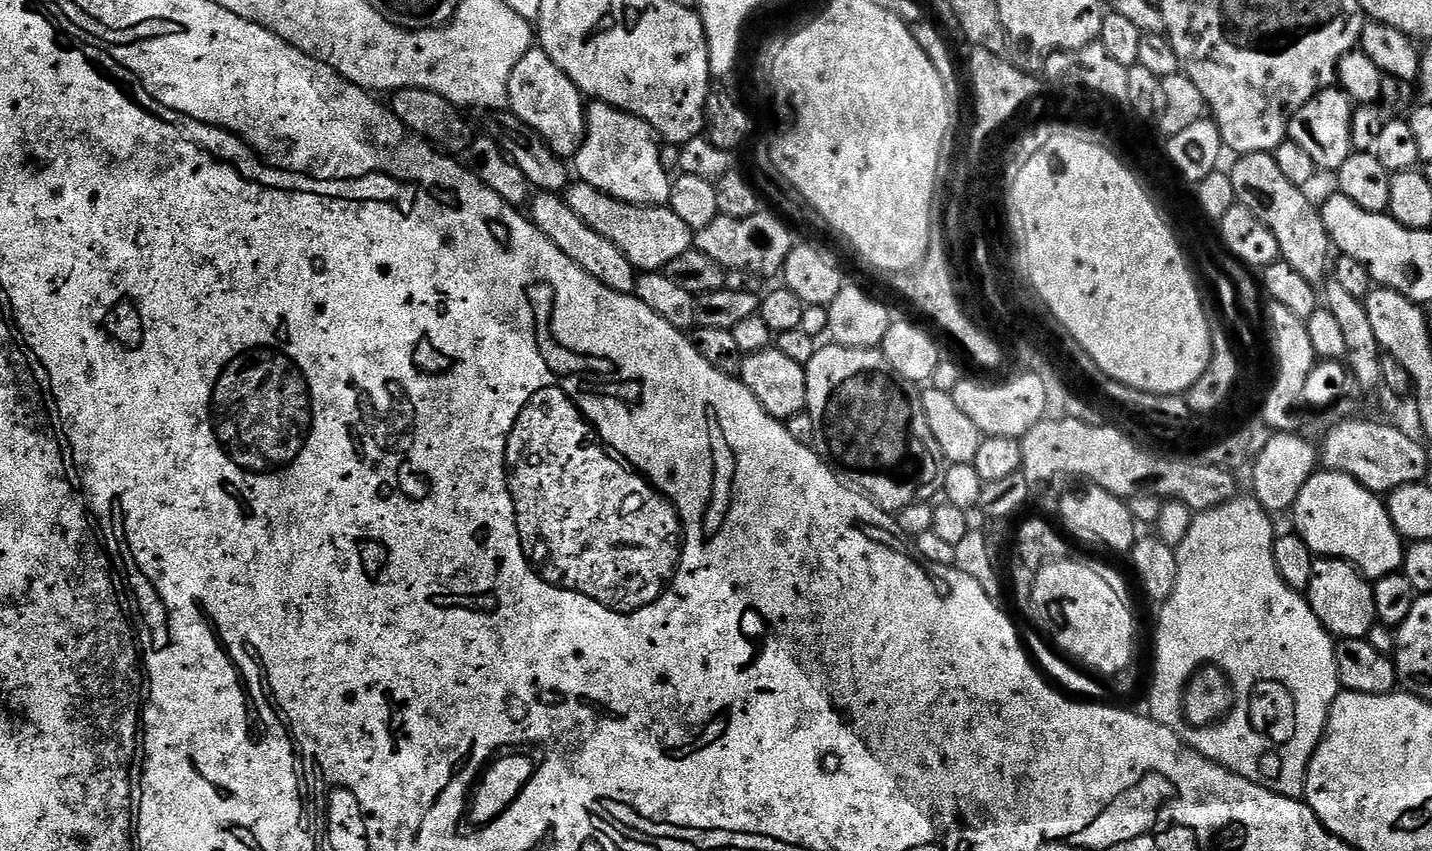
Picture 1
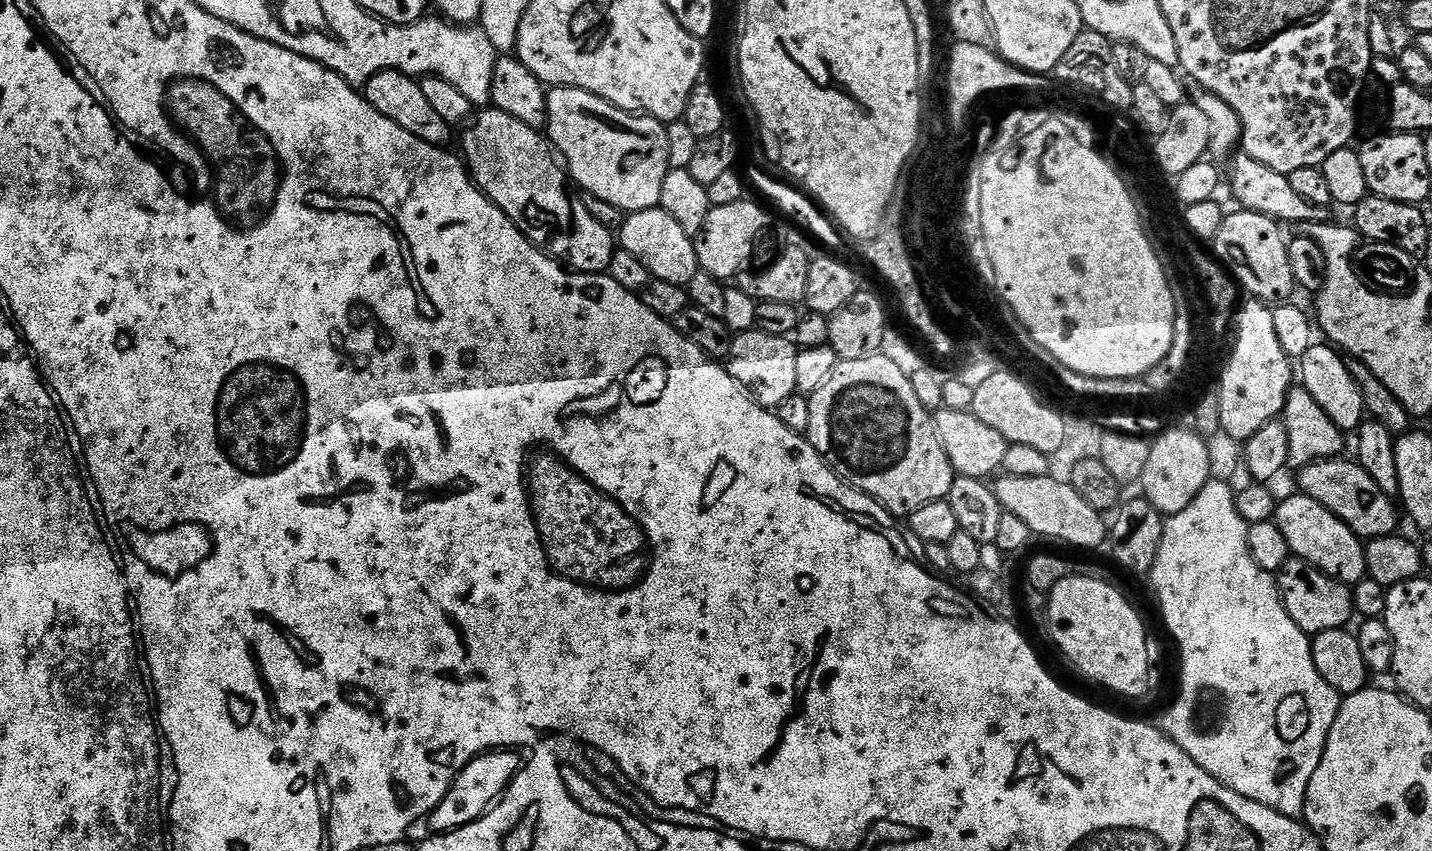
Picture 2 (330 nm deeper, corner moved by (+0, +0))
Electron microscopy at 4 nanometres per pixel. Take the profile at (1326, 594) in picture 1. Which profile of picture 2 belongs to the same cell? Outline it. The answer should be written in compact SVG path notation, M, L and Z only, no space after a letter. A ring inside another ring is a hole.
M1290 558L1278 573L1278 583L1286 613L1294 618L1296 625L1307 632L1309 637L1351 625L1352 616L1354 617L1352 588L1318 570L1318 566L1299 558Z

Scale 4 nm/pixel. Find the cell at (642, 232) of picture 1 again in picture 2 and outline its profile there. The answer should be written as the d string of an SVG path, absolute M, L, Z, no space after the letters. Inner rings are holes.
M659 206L627 213L624 225L618 230L618 244L648 268L653 280L686 286L690 278L700 271L695 239L688 236L686 230L682 230L682 226L678 226L678 222L674 222L674 218L670 218L670 214L666 214L666 210Z

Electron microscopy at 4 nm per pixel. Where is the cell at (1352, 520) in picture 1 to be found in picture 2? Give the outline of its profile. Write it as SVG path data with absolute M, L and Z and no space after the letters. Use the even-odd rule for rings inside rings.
M1295 494L1281 499L1276 506L1274 523L1286 534L1292 556L1318 566L1343 584L1355 586L1368 576L1368 559L1364 553L1365 541L1334 514L1309 496Z

